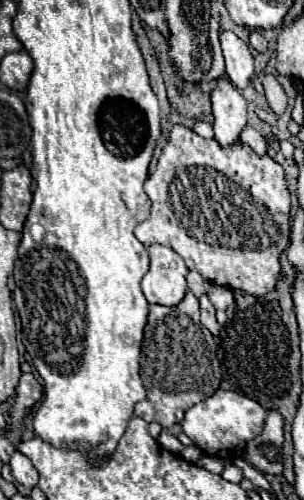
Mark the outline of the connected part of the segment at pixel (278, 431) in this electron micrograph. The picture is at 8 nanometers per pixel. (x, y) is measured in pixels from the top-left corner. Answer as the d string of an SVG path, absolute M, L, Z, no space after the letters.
M269 410L263 434L251 440L245 448L245 460L251 462L263 474L279 476L283 472L283 416Z

